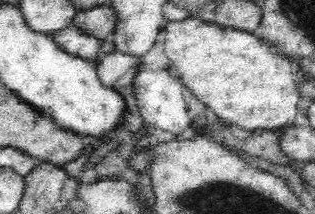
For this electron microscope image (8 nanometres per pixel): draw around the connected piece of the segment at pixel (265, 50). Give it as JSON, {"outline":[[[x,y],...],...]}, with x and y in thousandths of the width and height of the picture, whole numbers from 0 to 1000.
{"outline":[[[587,84],[575,103],[527,103],[521,266],[543,285],[549,341],[587,407],[600,407],[632,472],[670,500],[708,565],[752,584],[759,603],[803,617],[813,603],[867,607],[902,598],[940,551],[949,416],[911,276],[867,257],[860,220],[797,154],[759,145],[692,112],[644,107],[638,89]]]}

